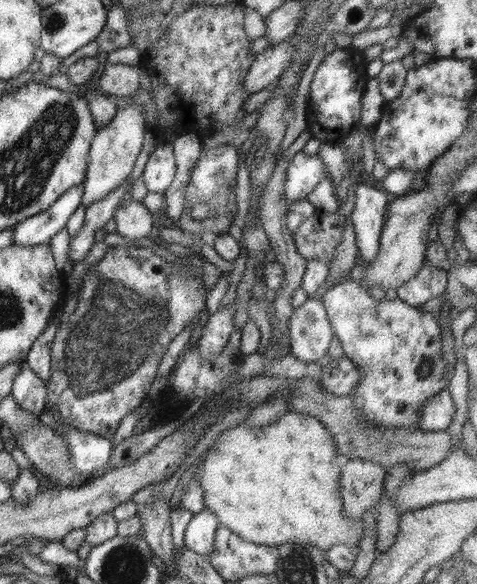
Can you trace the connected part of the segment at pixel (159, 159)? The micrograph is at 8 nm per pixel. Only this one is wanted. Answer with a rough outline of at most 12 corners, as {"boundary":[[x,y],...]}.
{"boundary":[[172,143],[157,145],[142,173],[165,194],[175,177]]}

